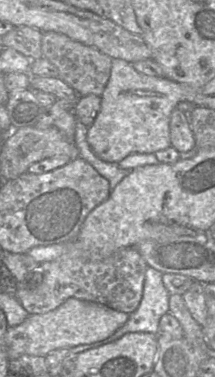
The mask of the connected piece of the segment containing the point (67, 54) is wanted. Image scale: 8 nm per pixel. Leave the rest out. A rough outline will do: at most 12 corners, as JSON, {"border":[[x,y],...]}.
{"border":[[56,32],[42,55],[79,96],[101,97],[112,58]]}

